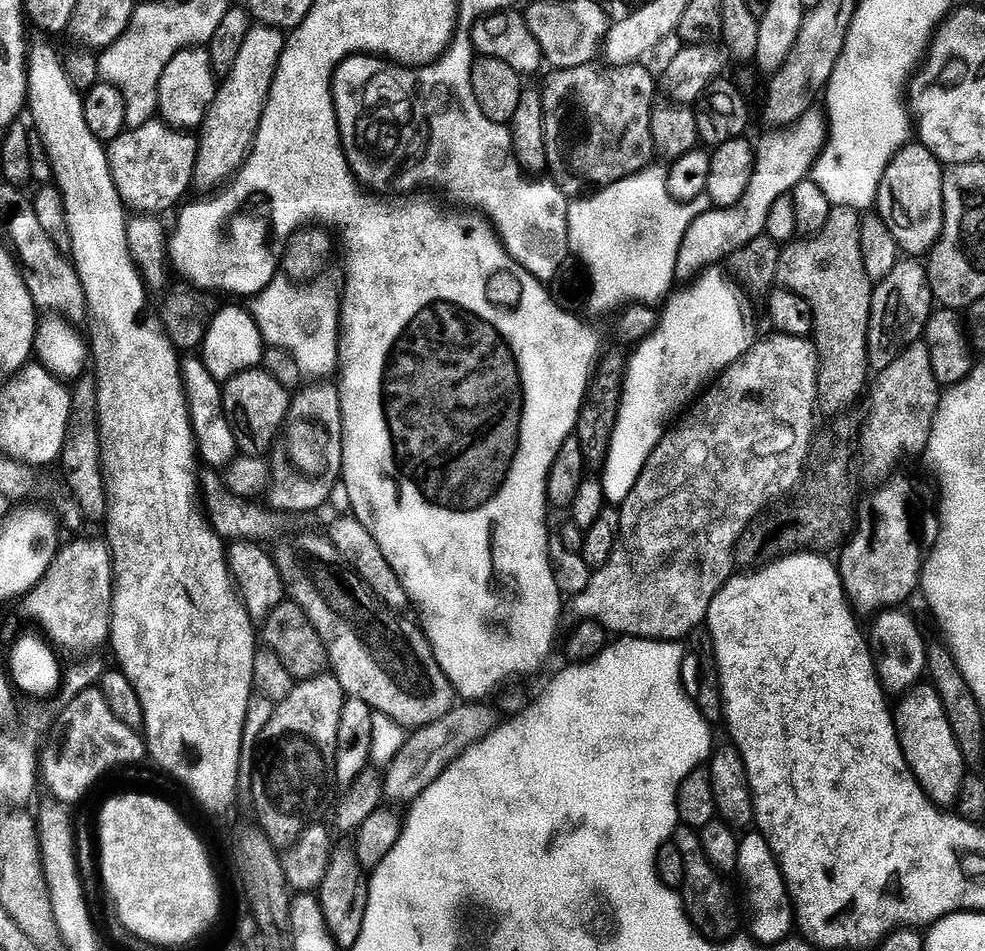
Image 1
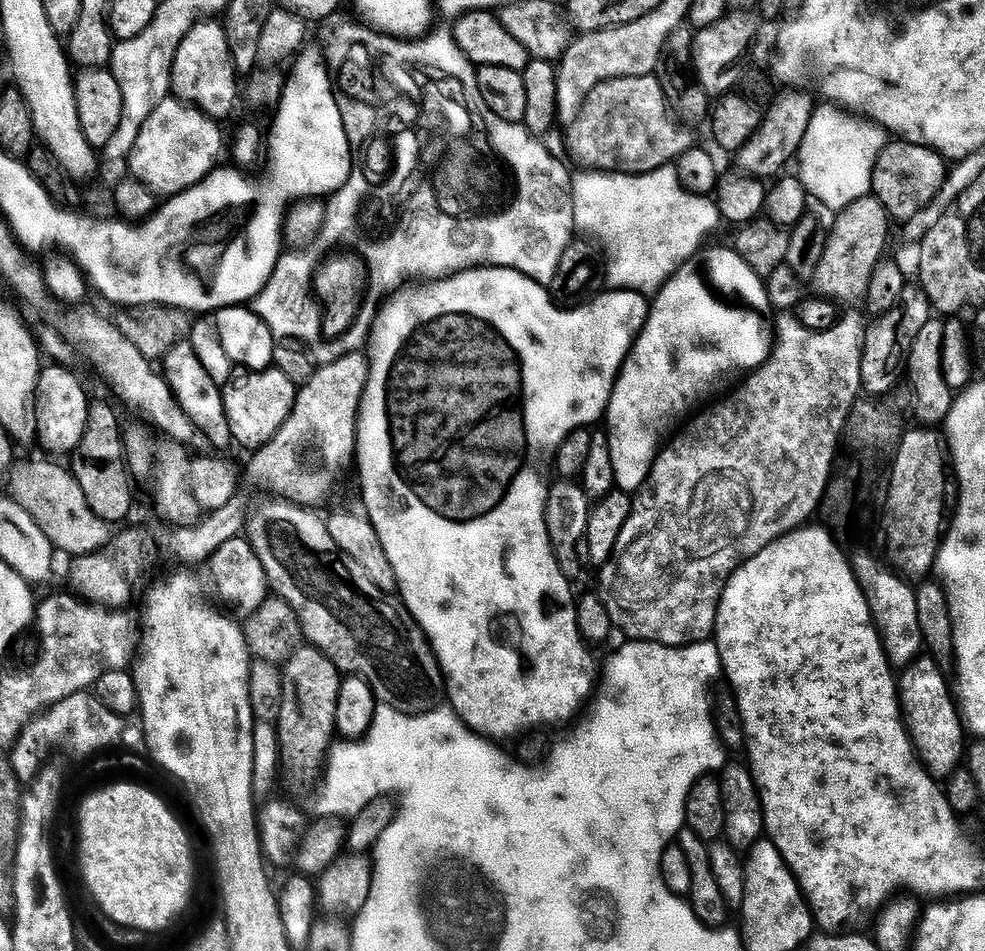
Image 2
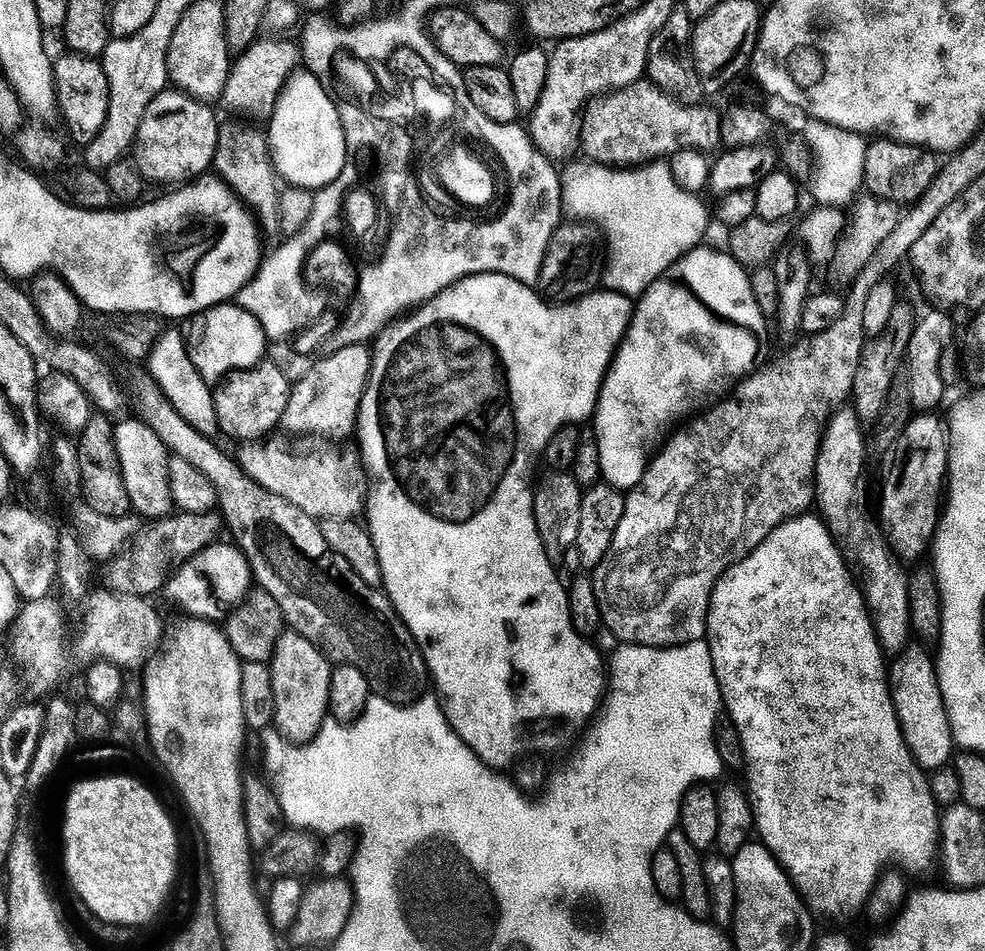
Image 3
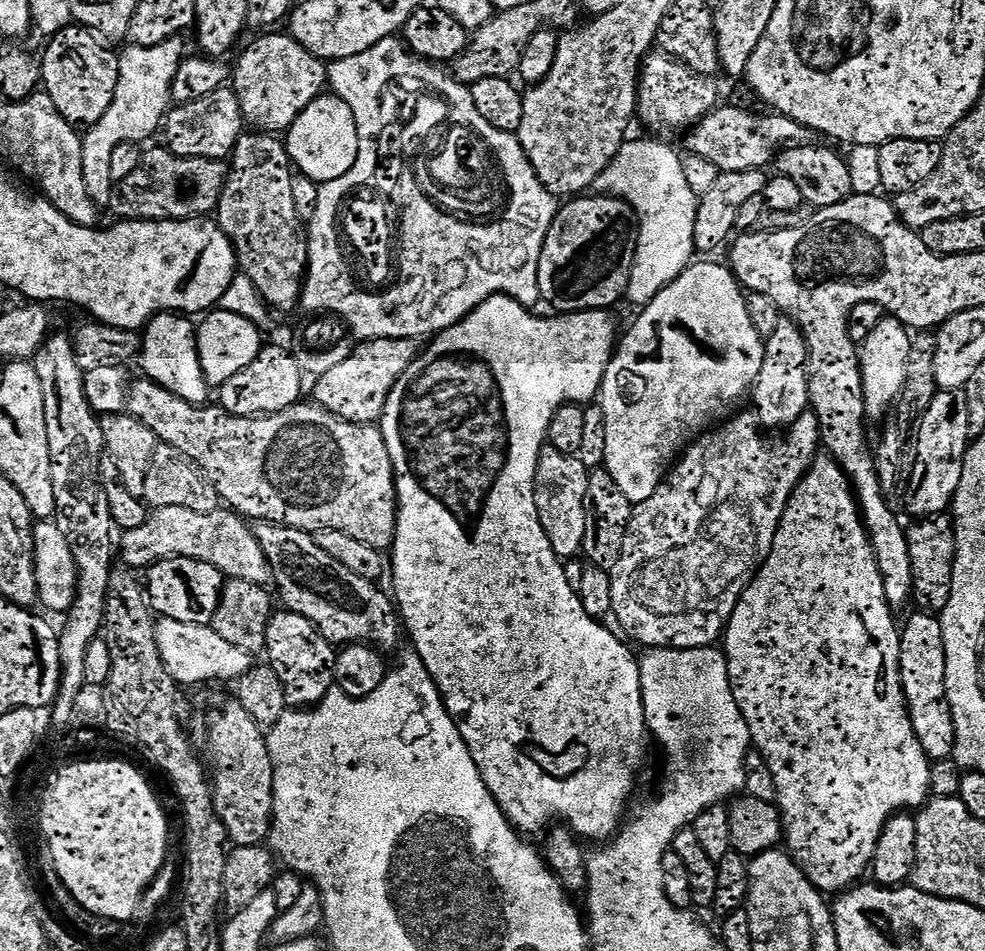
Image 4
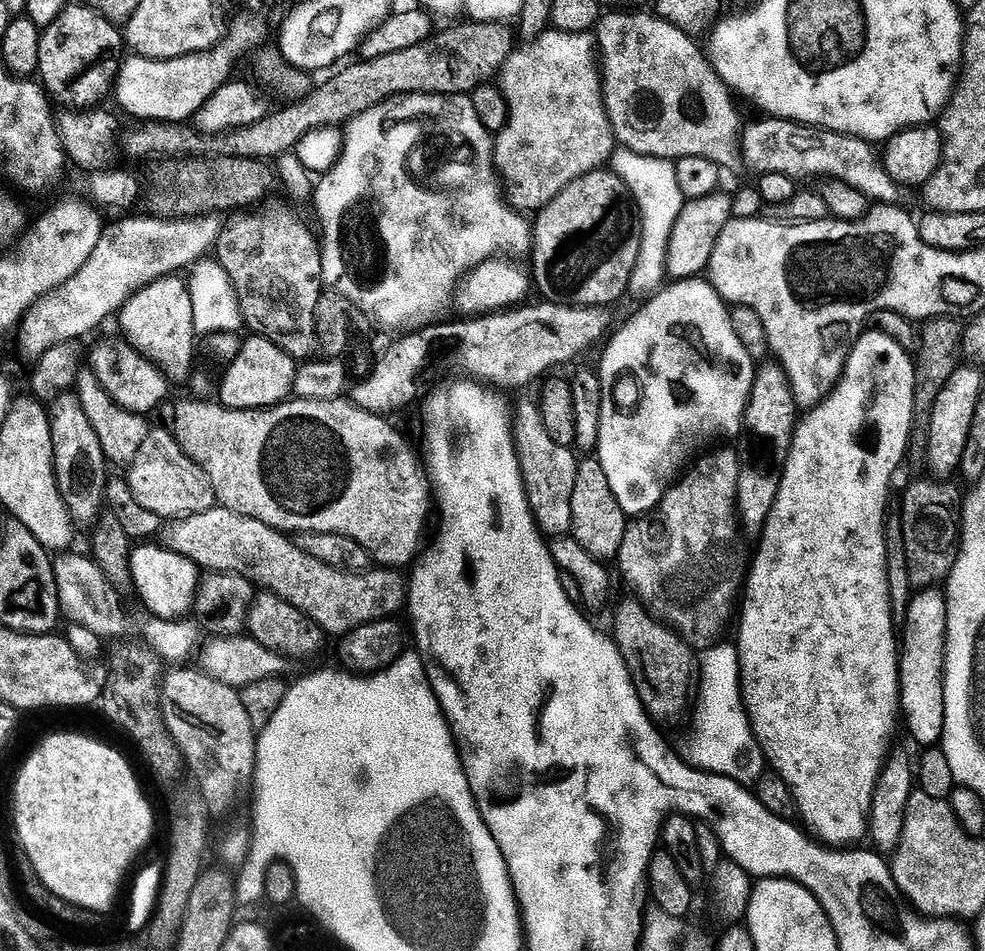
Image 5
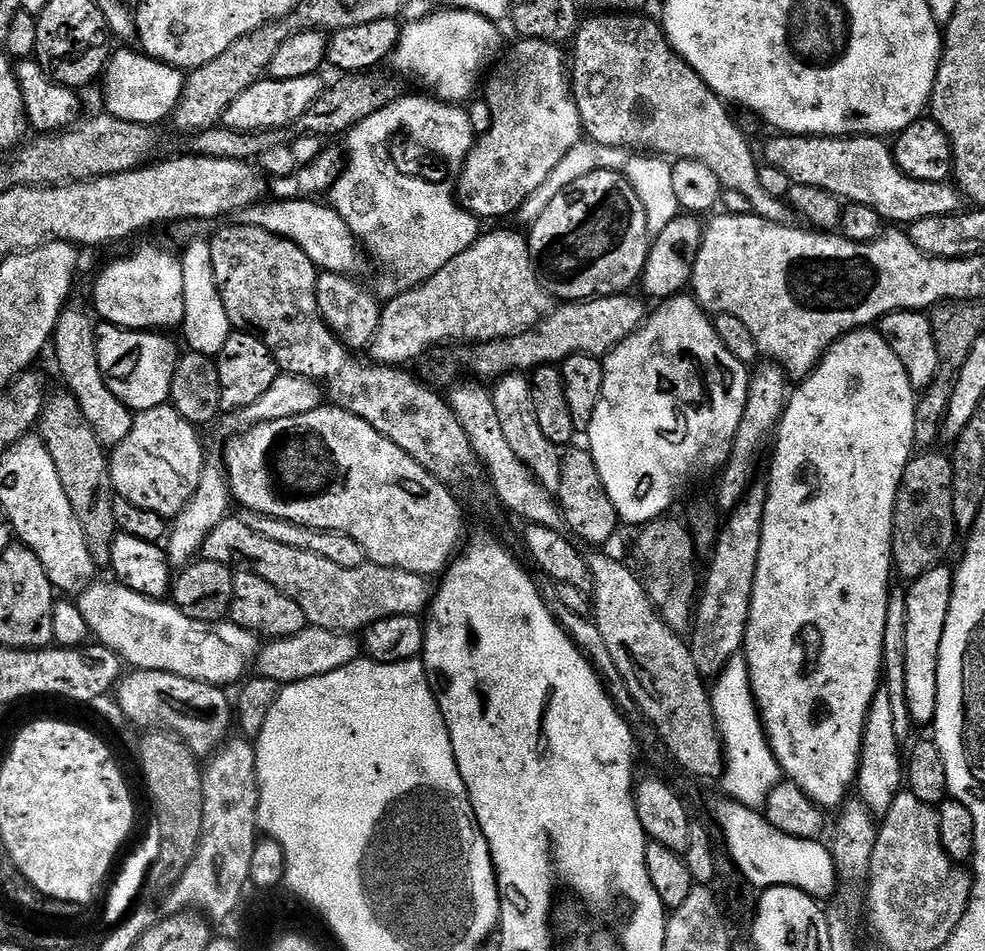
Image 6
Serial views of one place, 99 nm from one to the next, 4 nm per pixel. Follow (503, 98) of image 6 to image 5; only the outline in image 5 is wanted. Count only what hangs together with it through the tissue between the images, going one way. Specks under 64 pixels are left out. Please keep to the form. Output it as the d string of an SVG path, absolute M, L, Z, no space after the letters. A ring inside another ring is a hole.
M549 30L524 48L513 51L498 77L498 87L508 103L508 121L494 140L494 164L506 185L511 207L522 214L536 214L570 182L603 169L618 145L604 109L604 85L595 39L586 32Z

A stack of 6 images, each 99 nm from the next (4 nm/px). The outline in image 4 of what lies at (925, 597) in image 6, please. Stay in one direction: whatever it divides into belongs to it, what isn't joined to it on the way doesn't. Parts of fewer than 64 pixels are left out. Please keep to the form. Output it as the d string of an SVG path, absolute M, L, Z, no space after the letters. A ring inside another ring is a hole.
M923 610L913 611L913 616L899 629L900 633L900 685L904 691L904 700L908 704L908 717L912 723L914 734L928 755L929 761L947 761L952 756L952 748L956 745L956 731L952 721L952 711L948 705L946 682L946 658L944 657L944 639L942 626L935 615Z

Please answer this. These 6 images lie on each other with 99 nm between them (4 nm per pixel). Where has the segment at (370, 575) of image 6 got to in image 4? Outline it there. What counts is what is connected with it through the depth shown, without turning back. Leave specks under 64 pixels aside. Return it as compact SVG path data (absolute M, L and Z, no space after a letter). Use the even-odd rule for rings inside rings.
M160 507L153 509L142 526L134 527L136 538L152 538L156 542L154 550L148 542L148 550L136 554L136 560L124 560L126 556L118 556L123 567L133 570L144 570L159 561L170 560L174 557L197 559L198 562L209 563L225 577L233 580L245 580L264 586L270 580L270 565L264 555L261 541L247 528L249 525L237 513L231 510L217 510L198 514L185 507Z

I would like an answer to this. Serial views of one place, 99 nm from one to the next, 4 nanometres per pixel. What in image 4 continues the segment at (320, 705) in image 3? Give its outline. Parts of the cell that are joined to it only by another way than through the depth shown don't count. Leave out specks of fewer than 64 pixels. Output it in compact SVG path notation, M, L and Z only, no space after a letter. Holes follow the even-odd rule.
M279 611L267 617L266 627L262 632L262 644L266 652L268 648L266 664L276 671L287 707L304 710L319 704L327 692L333 691L337 649L306 618L296 612Z

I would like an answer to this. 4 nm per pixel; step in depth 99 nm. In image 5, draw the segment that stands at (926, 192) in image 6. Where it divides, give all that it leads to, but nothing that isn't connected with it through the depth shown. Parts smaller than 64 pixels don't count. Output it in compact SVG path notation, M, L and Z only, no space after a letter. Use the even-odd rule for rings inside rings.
M760 118L742 132L742 164L760 176L786 174L802 182L806 176L824 176L829 181L840 181L861 192L869 201L896 204L902 189L886 174L881 157L871 143L856 136L831 132L825 128L811 128L794 120Z

